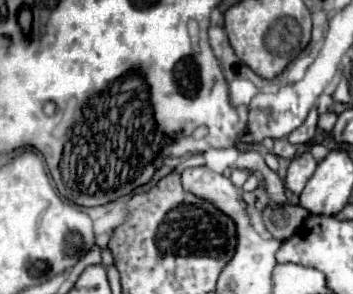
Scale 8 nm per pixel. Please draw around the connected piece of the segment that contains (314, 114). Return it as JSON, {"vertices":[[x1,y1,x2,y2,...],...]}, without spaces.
{"vertices":[[314,107,314,109,308,113,308,119,306,119,296,131,292,131,292,133,288,135,290,143,294,143,294,145,308,143,308,141,314,137,314,133,316,133,316,123,318,123,318,109]]}

